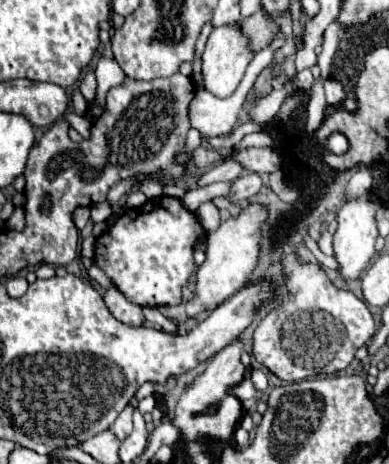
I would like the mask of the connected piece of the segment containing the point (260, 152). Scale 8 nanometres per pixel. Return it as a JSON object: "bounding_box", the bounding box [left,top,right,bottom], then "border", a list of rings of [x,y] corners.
{"bounding_box":[226,148,280,172],"border":[[[250,148],[246,152],[240,152],[236,156],[228,156],[226,160],[238,160],[244,164],[244,168],[252,170],[252,172],[276,172],[280,170],[280,154],[276,150],[270,150],[270,148]]]}

